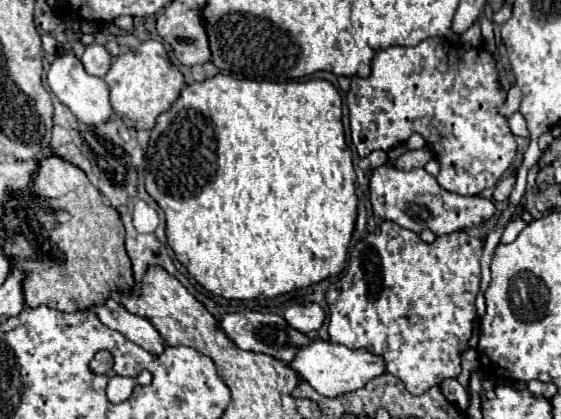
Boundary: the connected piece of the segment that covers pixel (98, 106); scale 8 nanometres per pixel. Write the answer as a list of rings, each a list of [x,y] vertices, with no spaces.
[[[61,53],[57,59],[53,59],[49,73],[47,73],[47,83],[51,87],[51,91],[55,93],[55,97],[73,111],[73,115],[83,121],[85,125],[103,125],[109,121],[109,117],[113,115],[111,103],[109,103],[109,87],[105,85],[103,79],[89,75],[83,65],[81,59],[77,59],[73,53]]]

